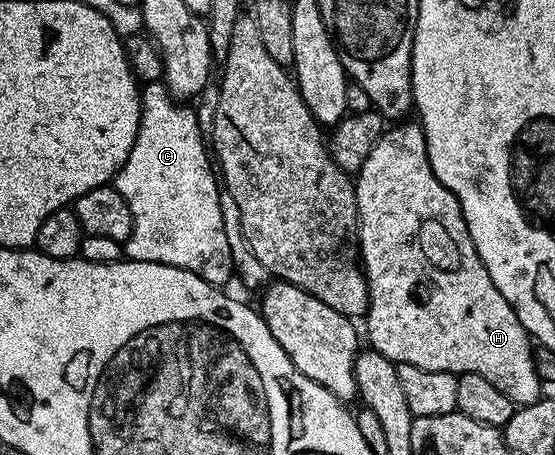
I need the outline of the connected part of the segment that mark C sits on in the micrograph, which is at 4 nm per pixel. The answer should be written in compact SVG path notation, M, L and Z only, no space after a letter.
M163 80L143 86L140 94L138 135L134 139L134 147L130 147L126 163L122 163L122 167L116 173L114 184L122 199L130 203L130 215L134 219L130 239L122 245L123 252L131 260L153 261L185 269L217 287L227 286L227 281L233 280L230 239L226 239L220 202L222 185L214 172L214 161L210 156L209 146L202 139L195 108L177 101L168 92Z

